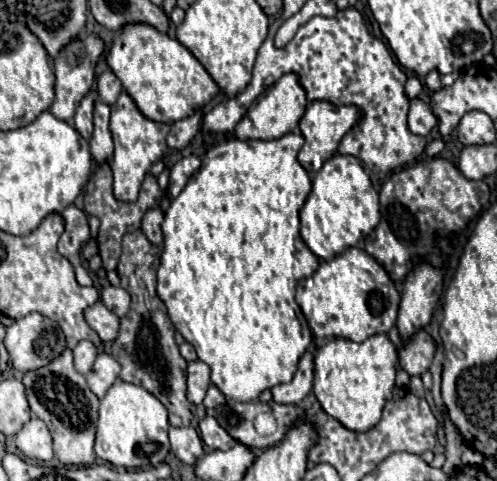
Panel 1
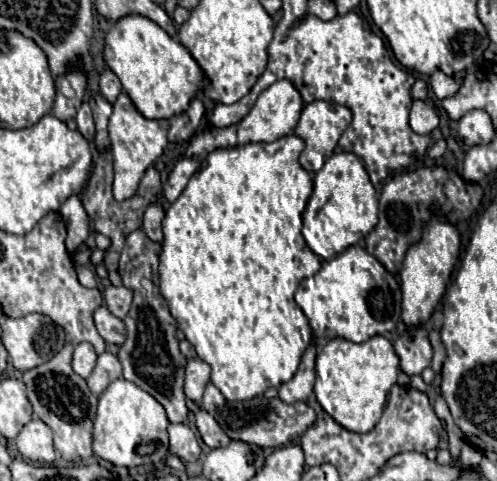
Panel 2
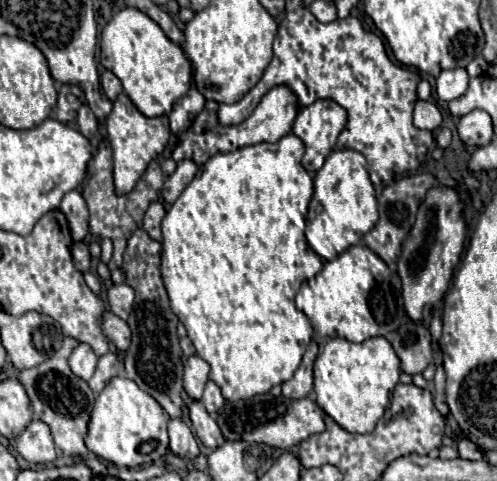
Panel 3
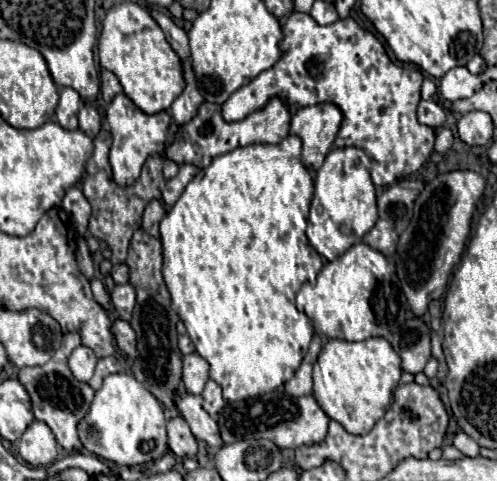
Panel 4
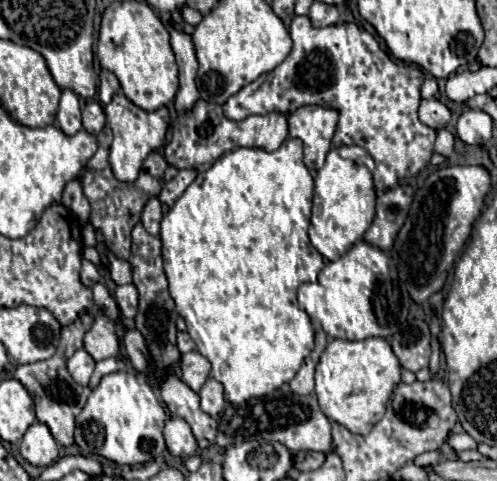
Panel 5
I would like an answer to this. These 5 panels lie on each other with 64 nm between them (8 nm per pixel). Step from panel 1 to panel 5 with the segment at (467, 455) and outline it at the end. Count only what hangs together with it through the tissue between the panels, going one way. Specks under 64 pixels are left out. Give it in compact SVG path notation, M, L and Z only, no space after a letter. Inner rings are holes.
M462 432L462 434L452 434L450 436L450 440L448 440L448 444L454 448L454 450L476 450L478 448L478 444L476 444L476 440L472 438L472 436L468 436L466 432Z

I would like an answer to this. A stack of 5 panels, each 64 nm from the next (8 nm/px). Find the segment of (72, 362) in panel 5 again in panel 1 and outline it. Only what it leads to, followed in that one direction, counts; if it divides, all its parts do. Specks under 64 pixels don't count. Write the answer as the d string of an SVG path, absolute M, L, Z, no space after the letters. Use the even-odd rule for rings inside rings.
M82 340L72 352L74 352L74 366L76 366L76 370L80 374L88 374L92 370L92 364L94 364L96 356L98 356L96 346L92 342L88 342L88 340Z

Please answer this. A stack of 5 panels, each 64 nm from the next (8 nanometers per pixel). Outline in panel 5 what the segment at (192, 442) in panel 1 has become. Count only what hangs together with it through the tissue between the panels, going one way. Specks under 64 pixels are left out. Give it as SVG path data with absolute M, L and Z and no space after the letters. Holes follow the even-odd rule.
M172 416L168 422L166 422L166 428L164 428L164 438L166 438L166 446L170 450L172 456L180 456L180 458L186 458L186 456L192 456L196 454L196 438L190 430L190 426L178 418L178 416Z

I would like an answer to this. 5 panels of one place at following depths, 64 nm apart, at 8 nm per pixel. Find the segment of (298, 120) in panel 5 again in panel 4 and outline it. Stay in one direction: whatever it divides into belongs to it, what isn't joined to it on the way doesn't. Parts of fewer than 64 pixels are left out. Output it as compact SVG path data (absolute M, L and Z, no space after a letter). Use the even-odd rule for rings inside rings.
M314 104L296 110L290 122L290 134L302 140L302 162L314 174L326 154L330 152L334 138L342 124L342 110L336 104Z

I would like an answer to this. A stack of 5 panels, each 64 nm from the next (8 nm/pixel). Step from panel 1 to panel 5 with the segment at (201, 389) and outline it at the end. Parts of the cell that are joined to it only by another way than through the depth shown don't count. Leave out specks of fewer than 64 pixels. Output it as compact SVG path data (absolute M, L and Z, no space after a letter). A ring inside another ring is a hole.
M192 350L188 354L182 354L180 376L194 392L200 392L208 374L210 374L210 362L200 352Z

